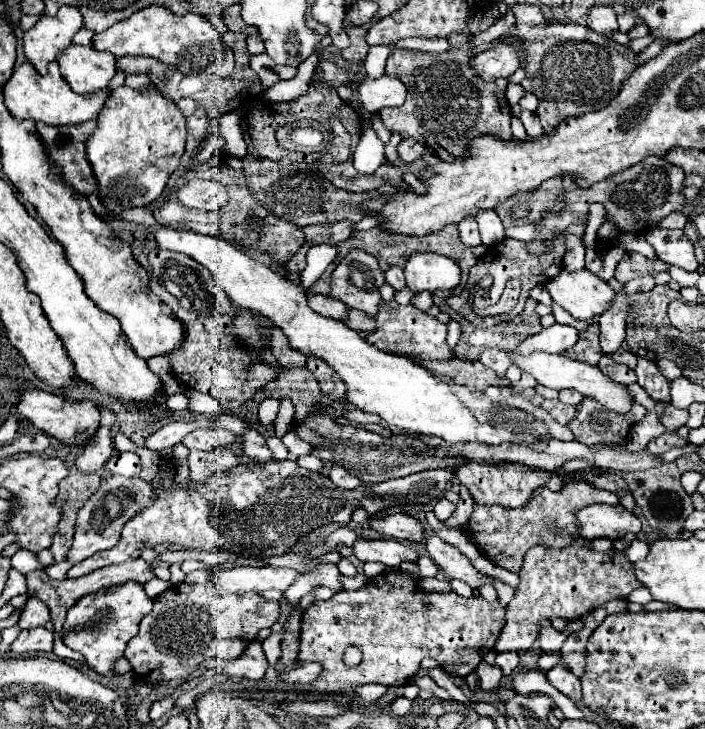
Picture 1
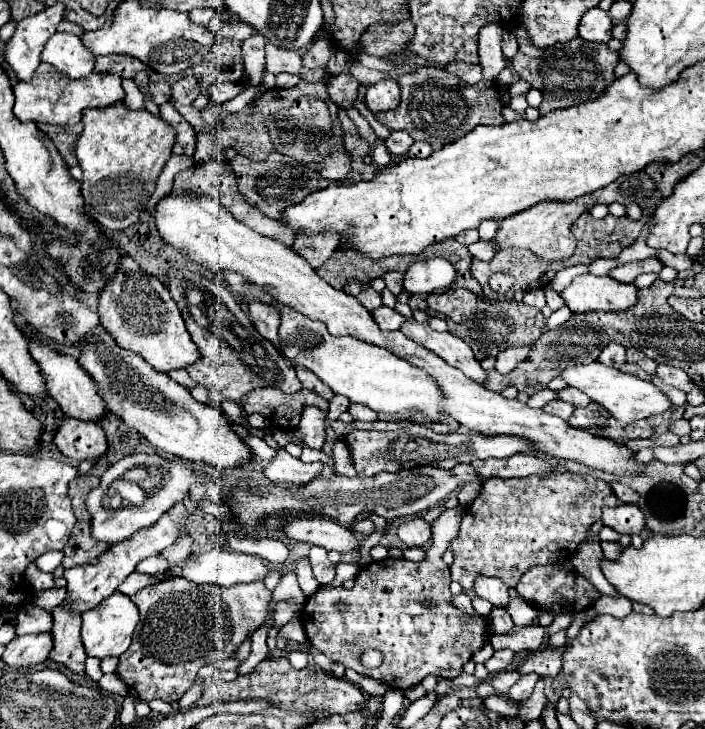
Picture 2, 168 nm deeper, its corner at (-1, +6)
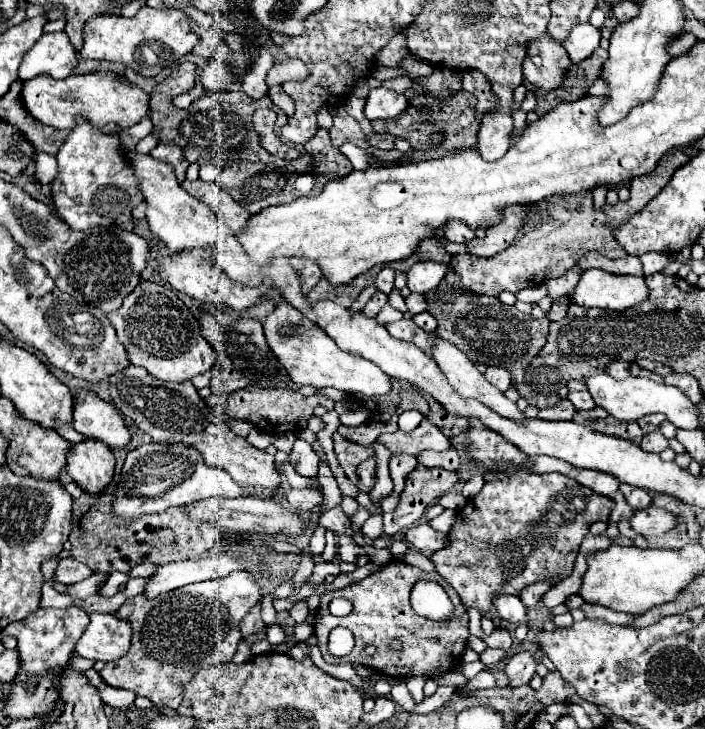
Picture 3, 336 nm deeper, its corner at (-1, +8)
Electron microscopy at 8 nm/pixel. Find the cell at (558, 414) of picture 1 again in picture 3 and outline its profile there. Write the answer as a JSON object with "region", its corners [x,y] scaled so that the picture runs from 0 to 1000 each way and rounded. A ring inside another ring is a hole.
{"region":[[[800,546],[794,554],[789,554],[789,557],[783,557],[783,560],[766,562],[766,565],[763,565],[763,573],[766,573],[766,576],[811,576],[814,565],[817,565],[817,562],[814,562],[811,551],[806,551],[806,549]]]}

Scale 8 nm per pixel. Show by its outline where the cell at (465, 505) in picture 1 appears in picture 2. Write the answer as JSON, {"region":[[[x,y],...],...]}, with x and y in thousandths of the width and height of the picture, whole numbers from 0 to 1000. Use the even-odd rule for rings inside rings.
{"region":[[[647,694],[641,700],[630,700],[613,716],[616,741],[604,757],[604,768],[584,771],[573,765],[548,765],[542,771],[528,771],[511,782],[499,809],[485,804],[454,804],[451,812],[431,826],[426,840],[426,853],[440,883],[471,908],[496,914],[508,925],[528,927],[530,933],[565,947],[596,938],[607,925],[624,930],[652,927],[655,914],[687,886],[692,870],[689,845],[667,845],[661,840],[644,842],[644,834],[638,831],[638,782],[627,768],[627,757],[650,733],[655,705],[658,694]],[[599,820],[616,823],[618,837],[604,840],[596,829]],[[494,886],[502,886],[505,894],[516,894],[522,889],[539,892],[545,900],[542,914],[525,919],[511,908],[511,897],[494,894]]]}

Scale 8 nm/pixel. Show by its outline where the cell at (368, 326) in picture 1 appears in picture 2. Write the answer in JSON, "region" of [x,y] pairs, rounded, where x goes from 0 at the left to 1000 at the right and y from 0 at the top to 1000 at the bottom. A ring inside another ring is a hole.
{"region":[[[539,420],[533,428],[528,428],[528,436],[533,439],[533,444],[542,453],[567,453],[567,447],[573,442],[573,433],[550,420]]]}

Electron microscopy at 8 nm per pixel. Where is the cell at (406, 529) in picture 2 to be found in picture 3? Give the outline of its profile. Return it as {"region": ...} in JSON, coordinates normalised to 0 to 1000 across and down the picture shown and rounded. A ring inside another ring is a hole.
{"region":[[[593,719],[576,730],[576,743],[582,743],[590,754],[604,754],[607,760],[633,752],[635,738],[616,727],[610,719]]]}

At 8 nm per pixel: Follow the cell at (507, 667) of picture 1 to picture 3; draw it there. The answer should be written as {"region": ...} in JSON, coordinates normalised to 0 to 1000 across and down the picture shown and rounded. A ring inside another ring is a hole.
{"region":[[[689,889],[684,897],[681,897],[681,905],[695,916],[695,914],[704,914],[709,905],[715,903],[715,892],[698,892],[698,889]]]}

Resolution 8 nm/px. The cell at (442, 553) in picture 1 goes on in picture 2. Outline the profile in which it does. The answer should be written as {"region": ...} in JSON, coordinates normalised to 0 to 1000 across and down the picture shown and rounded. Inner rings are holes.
{"region":[[[675,790],[672,812],[681,820],[689,820],[701,831],[718,831],[721,829],[721,804],[704,793],[704,790]]]}

